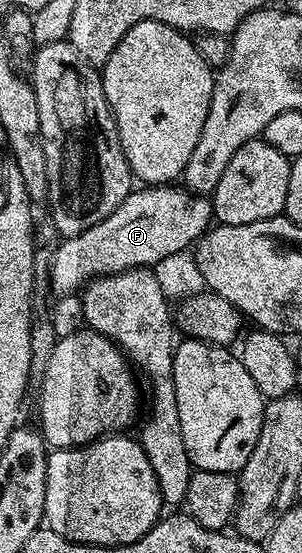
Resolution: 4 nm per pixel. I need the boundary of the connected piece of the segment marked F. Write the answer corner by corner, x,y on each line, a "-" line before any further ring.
149,184
141,188
145,190
134,188
125,197
123,204
119,204
119,208
111,212
111,216
87,228
87,232
79,232
75,236
64,239
58,245
49,269
49,285
52,293
57,296
72,294
80,291
93,279
100,278
102,274
153,268
159,260
171,256
172,253
188,251
210,229
214,221
213,203
206,195
194,194
192,190
178,186
177,184

